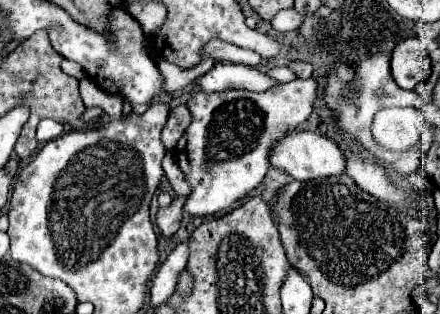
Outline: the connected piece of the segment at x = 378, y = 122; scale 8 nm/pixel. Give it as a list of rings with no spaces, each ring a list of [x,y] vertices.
[[[384,108],[376,114],[372,136],[384,150],[406,152],[420,140],[424,114],[416,108]]]

